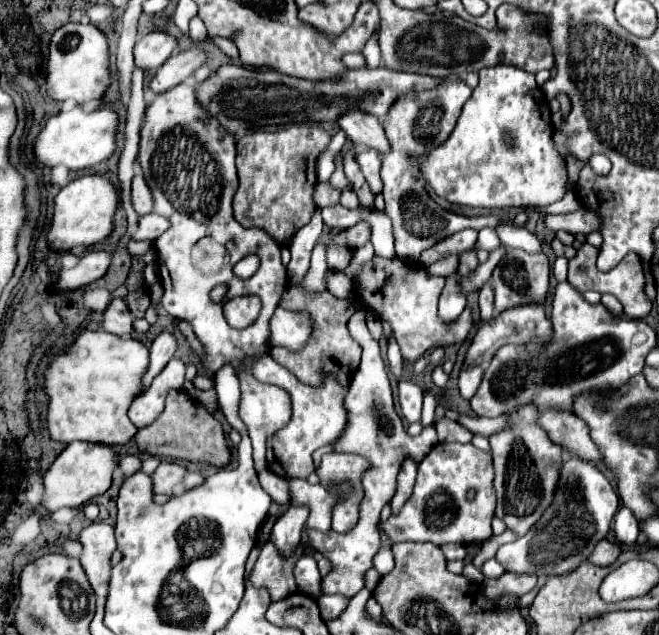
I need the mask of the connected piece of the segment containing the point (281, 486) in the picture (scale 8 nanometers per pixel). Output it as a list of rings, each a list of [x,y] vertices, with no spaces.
[[[268,468],[258,473],[260,485],[278,505],[290,505],[290,489],[288,489],[288,479],[276,475]]]

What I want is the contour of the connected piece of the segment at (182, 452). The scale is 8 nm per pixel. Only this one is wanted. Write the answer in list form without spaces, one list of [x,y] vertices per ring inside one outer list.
[[[170,391],[166,397],[166,409],[152,423],[136,433],[138,447],[160,459],[186,459],[186,461],[206,461],[212,465],[226,465],[230,461],[230,447],[224,437],[220,423],[214,423],[214,417],[206,415],[202,407],[194,405],[186,393]]]

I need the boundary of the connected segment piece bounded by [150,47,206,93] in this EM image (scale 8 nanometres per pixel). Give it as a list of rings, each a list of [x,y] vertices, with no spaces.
[[[192,47],[190,51],[174,53],[162,69],[154,73],[154,79],[150,81],[150,89],[154,93],[164,93],[172,89],[174,85],[180,85],[184,79],[188,79],[198,67],[206,63],[206,53],[200,47]]]

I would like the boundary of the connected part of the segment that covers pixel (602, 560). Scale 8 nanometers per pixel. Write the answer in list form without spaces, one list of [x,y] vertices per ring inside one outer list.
[[[602,539],[598,543],[598,547],[594,549],[594,555],[590,557],[590,563],[596,563],[596,565],[612,565],[616,561],[616,557],[622,553],[622,545],[618,545],[616,541],[608,541],[608,539]]]

